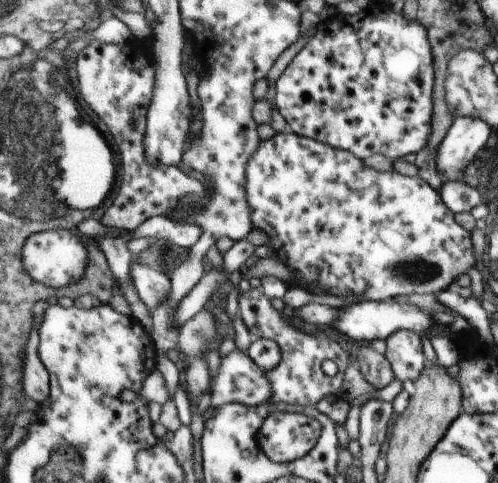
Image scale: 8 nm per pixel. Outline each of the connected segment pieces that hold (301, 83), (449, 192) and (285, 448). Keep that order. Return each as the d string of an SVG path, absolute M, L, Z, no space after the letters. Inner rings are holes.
M369 1L365 9L353 15L346 15L336 12L329 18L317 23L313 35L307 37L305 45L291 58L281 75L275 81L275 107L279 114L285 119L289 128L298 135L309 137L311 140L322 142L351 152L357 158L365 160L372 154L381 154L386 156L390 161L394 161L407 154L416 154L426 145L427 137L431 132L430 122L432 119L432 92L434 85L434 68L432 65L432 56L430 44L426 37L426 30L415 19L408 19L401 13L392 12L389 9L388 2Z
M445 181L440 188L440 199L453 213L470 212L481 203L479 192L475 187L469 187L464 181Z
M273 411L259 432L264 455L277 463L288 463L307 454L320 433L317 419L302 413Z

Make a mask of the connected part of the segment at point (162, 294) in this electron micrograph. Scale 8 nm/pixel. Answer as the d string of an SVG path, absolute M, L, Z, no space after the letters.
M130 264L131 280L139 300L150 313L162 303L170 289L170 277L155 270L154 266Z

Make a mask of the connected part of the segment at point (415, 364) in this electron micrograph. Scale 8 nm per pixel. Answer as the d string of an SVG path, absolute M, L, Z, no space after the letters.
M399 329L392 332L385 338L386 351L384 357L389 361L394 379L402 382L409 379L414 381L417 375L423 370L423 355L421 354L422 344L419 344L419 335L413 334L413 331Z

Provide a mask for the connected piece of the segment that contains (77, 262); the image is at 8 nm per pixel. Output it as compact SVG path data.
M53 229L33 233L20 250L20 260L23 262L24 271L39 284L51 287L77 284L84 274L88 262L85 243L69 229Z

